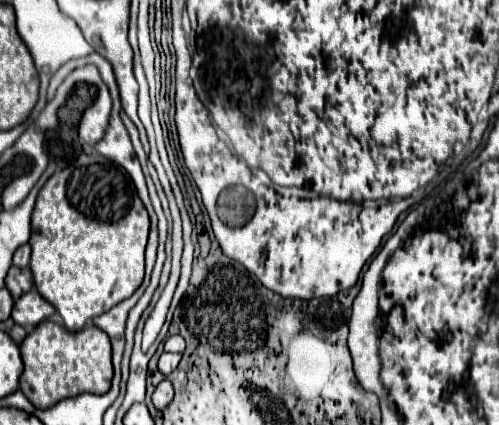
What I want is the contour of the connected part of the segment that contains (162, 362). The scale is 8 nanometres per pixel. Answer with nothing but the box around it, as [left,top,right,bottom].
[159,353,181,375]

